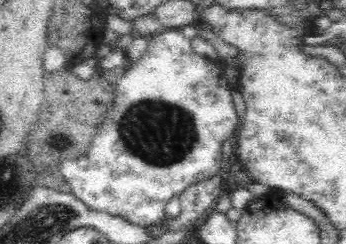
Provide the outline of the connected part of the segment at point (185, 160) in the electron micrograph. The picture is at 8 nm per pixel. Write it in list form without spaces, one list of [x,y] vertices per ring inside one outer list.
[[[163,28],[150,36],[150,45],[142,58],[128,62],[126,70],[117,78],[113,105],[107,110],[102,125],[98,127],[92,147],[88,155],[74,161],[61,163],[61,172],[65,180],[71,185],[71,192],[92,209],[101,209],[112,215],[122,216],[136,225],[158,227],[165,219],[166,204],[172,198],[178,198],[187,188],[198,181],[212,177],[220,169],[220,145],[228,137],[232,137],[238,127],[238,113],[234,108],[230,84],[223,74],[223,63],[206,57],[199,57],[191,45],[191,39],[182,35],[179,29]]]

